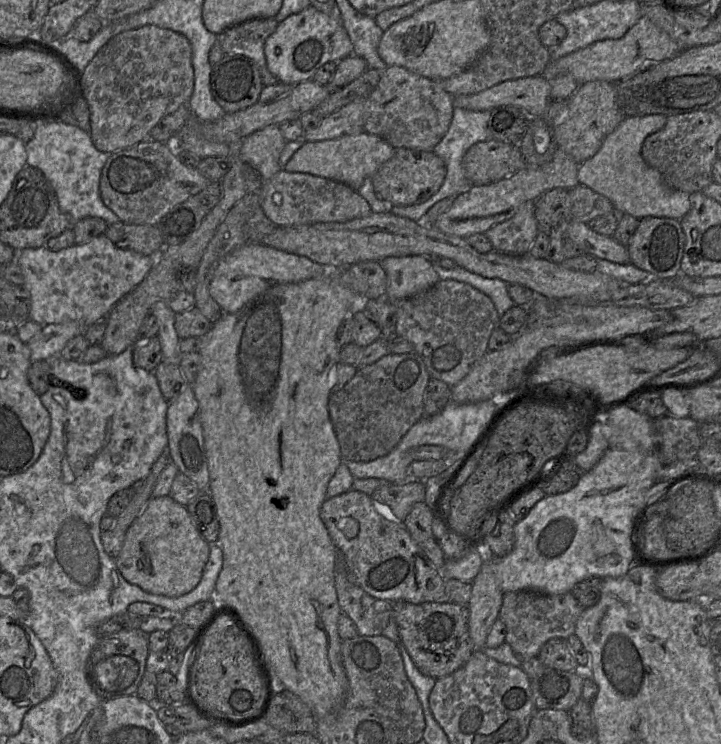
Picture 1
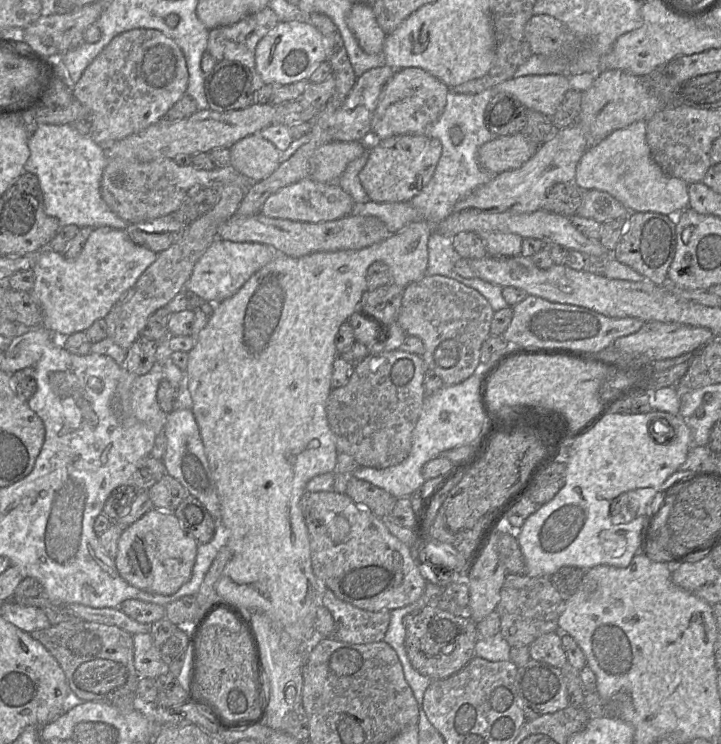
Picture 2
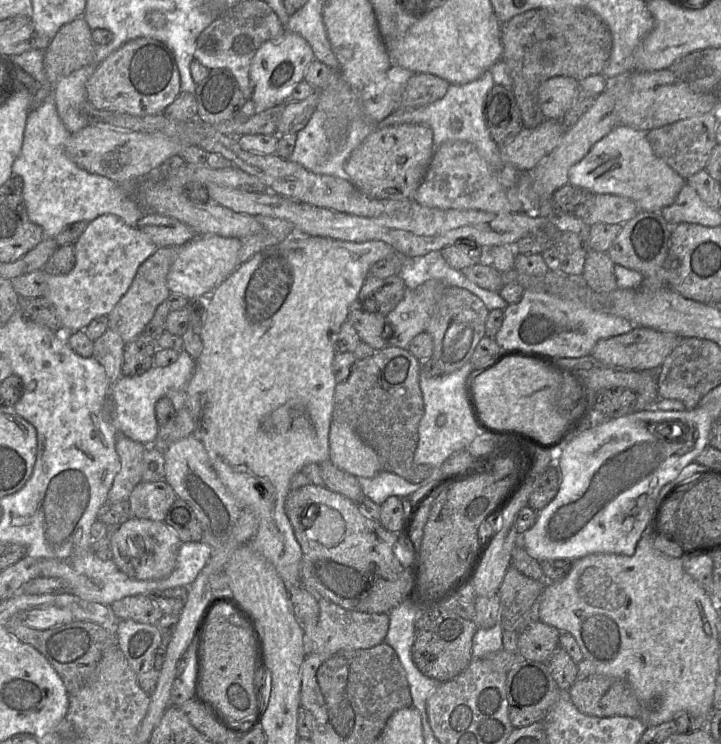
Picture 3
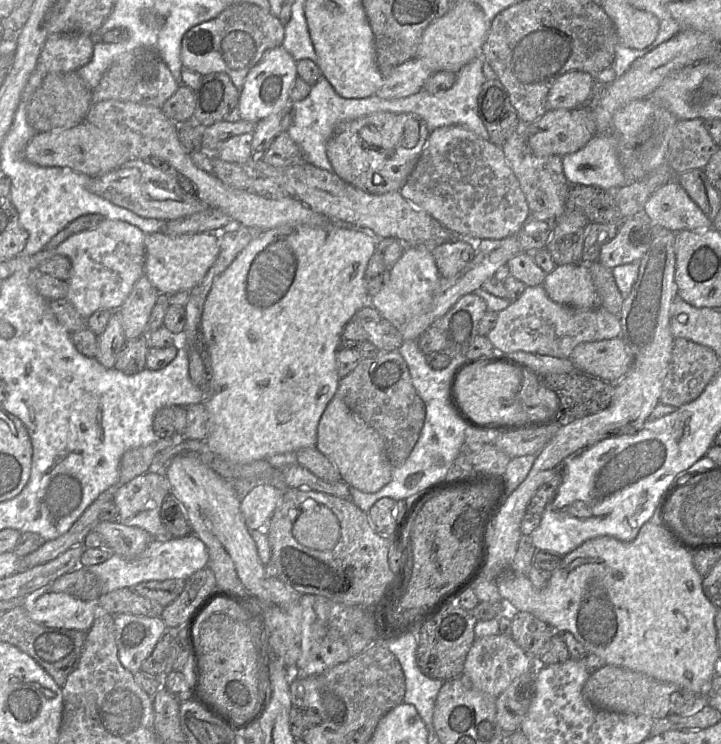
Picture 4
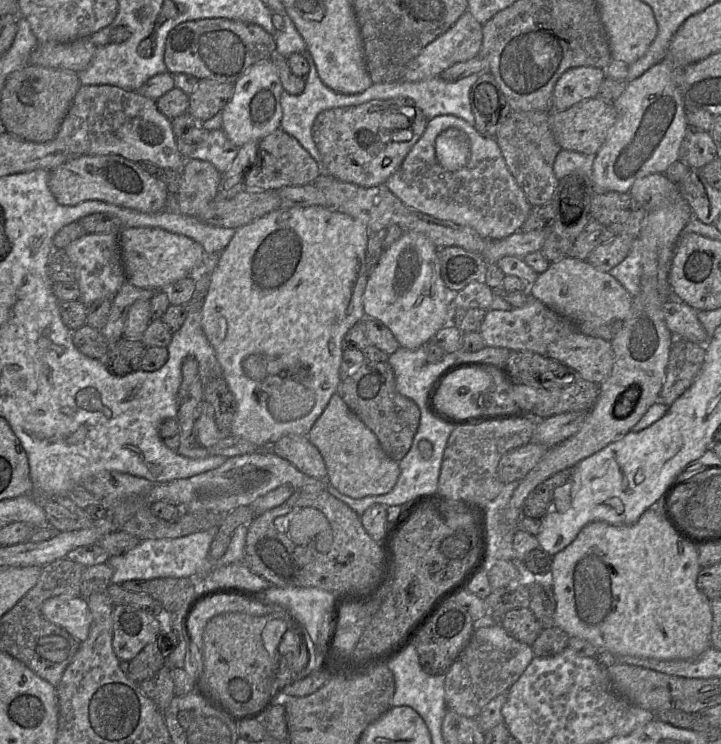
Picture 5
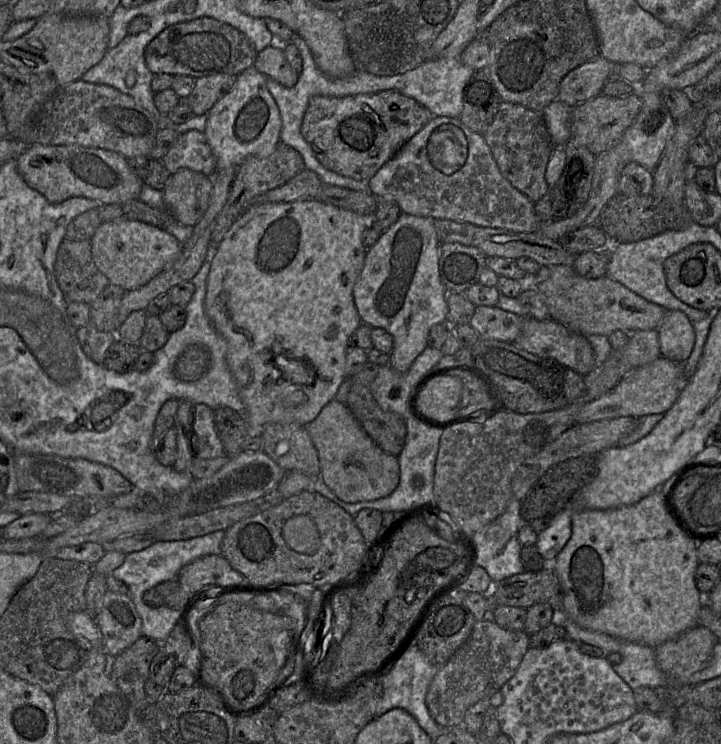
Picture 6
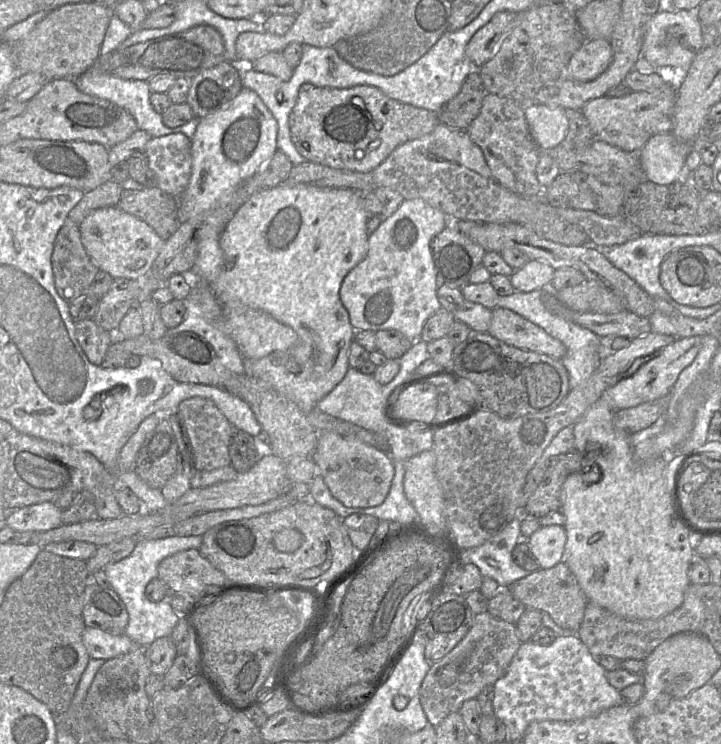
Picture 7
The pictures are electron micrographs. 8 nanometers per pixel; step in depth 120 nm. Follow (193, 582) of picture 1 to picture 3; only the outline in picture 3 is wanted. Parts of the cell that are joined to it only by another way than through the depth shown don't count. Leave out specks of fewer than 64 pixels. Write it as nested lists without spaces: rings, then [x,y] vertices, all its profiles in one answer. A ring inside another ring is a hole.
[[[129,518],[122,523],[109,541],[113,561],[120,571],[134,580],[156,580],[169,576],[175,568],[182,542],[164,521]]]

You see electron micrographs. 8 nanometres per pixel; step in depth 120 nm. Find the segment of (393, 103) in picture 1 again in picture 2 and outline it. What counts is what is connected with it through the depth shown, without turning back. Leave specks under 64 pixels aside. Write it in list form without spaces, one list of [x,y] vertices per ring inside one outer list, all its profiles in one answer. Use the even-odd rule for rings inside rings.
[[[409,67],[396,70],[393,76],[384,85],[377,102],[372,118],[372,142],[397,135],[425,134],[425,130],[442,114],[450,88],[443,82],[421,68]]]

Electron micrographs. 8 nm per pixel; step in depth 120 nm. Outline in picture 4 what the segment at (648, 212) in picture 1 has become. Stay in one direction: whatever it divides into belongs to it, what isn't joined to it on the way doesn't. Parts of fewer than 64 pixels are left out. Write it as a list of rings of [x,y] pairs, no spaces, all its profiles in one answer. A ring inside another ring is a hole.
[[[598,133],[582,149],[563,156],[562,167],[570,185],[595,186],[607,191],[615,191],[626,185],[618,158],[617,139],[612,133]]]

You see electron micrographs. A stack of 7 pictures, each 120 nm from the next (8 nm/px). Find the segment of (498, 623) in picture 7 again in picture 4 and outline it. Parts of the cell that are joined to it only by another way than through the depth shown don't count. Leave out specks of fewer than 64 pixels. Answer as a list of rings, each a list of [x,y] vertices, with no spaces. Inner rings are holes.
[[[496,634],[476,639],[470,648],[463,669],[465,676],[476,689],[498,697],[517,677],[532,669],[535,666],[535,657],[527,654],[512,638]]]

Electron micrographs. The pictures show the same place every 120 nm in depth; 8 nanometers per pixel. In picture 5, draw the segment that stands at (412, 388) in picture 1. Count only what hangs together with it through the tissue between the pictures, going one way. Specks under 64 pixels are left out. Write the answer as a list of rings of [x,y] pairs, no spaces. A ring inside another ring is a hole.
[[[366,360],[350,375],[343,377],[337,393],[377,436],[384,452],[390,458],[399,462],[406,456],[418,429],[421,413],[413,400],[397,391],[394,370],[388,362]]]

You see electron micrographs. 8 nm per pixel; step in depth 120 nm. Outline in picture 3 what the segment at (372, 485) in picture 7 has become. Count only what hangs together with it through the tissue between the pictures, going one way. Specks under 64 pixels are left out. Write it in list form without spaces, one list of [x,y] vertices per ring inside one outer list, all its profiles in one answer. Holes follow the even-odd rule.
[[[332,421],[329,432],[330,460],[356,477],[372,478],[381,471],[379,458],[347,424]]]

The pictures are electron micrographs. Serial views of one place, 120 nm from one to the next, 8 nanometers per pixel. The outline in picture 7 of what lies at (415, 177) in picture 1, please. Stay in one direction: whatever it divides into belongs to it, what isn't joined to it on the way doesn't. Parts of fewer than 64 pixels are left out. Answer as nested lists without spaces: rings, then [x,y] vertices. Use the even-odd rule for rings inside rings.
[[[303,83],[288,124],[292,143],[307,161],[372,173],[398,146],[431,133],[439,120],[437,113],[399,102],[373,86],[328,88]]]

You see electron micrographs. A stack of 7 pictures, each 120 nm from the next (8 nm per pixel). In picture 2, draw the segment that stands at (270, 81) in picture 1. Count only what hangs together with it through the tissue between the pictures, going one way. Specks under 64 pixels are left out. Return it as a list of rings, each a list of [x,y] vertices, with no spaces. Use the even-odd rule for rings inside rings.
[[[267,6],[234,24],[209,30],[206,52],[217,62],[238,61],[248,67],[253,76],[253,87],[258,92],[264,82],[255,69],[255,49],[258,42],[278,23],[278,16]]]

